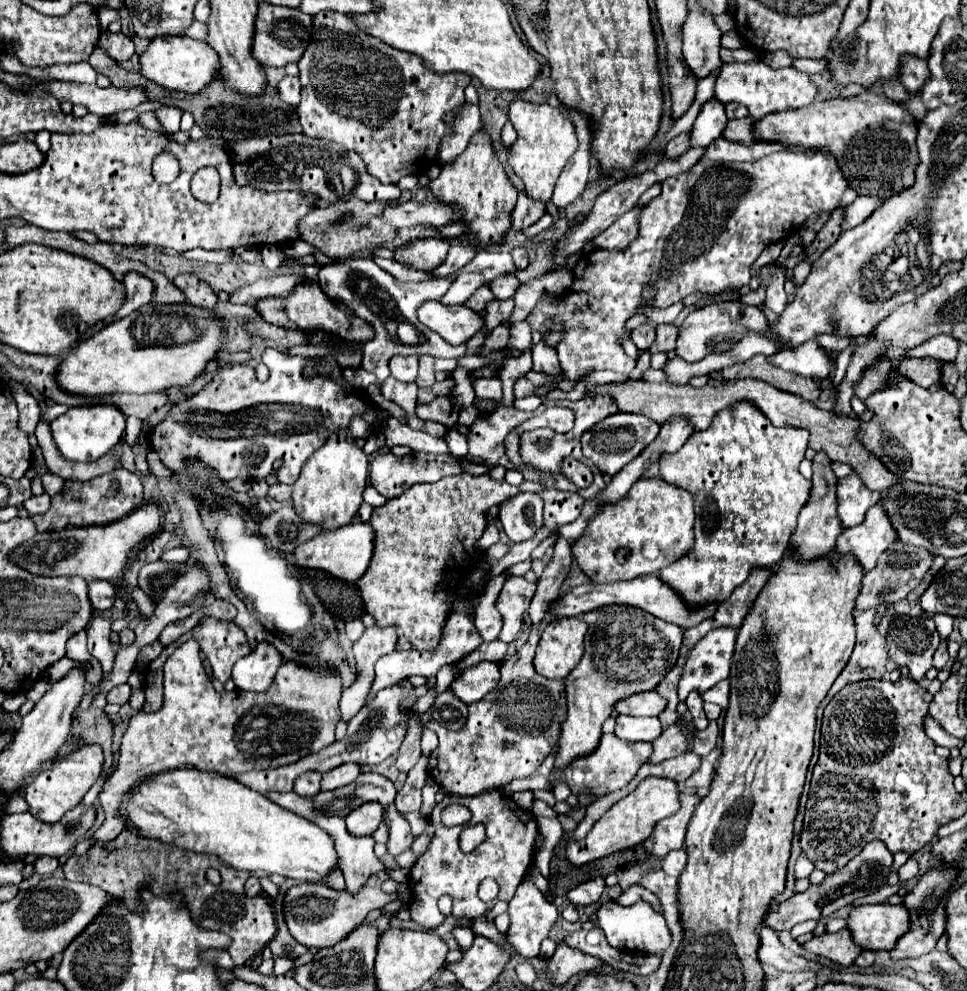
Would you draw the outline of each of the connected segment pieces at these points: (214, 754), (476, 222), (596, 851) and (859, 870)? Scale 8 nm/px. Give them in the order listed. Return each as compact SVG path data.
M187 640L185 644L177 646L175 652L165 662L163 706L153 714L145 714L145 712L133 714L123 734L117 768L99 794L99 800L107 818L103 826L95 832L95 838L113 840L123 831L124 824L117 816L115 808L119 806L125 788L133 786L135 780L143 776L171 770L171 768L183 768L183 766L195 766L199 770L209 770L209 772L223 772L227 776L249 772L249 770L281 768L283 764L293 764L295 760L311 752L319 752L327 744L333 744L335 726L341 720L339 696L341 696L343 682L341 682L341 676L335 672L329 672L329 670L317 672L317 670L319 668L311 668L303 662L285 660L277 670L273 684L265 692L243 692L237 688L231 692L227 690L217 692L199 660L199 644L195 644L195 640Z
M485 128L471 138L467 150L461 156L457 156L449 164L443 164L441 174L431 180L429 190L435 200L443 204L453 204L463 210L463 216L459 220L467 226L463 234L475 236L483 246L497 246L503 242L503 236L511 228L511 212L517 202L517 190L507 178L507 172L499 162Z
M647 776L631 794L615 802L587 832L583 840L569 840L567 842L567 860L575 866L599 860L619 850L633 848L641 844L645 838L651 836L655 824L665 816L673 816L679 810L679 788L673 780Z
M881 840L869 842L847 866L843 866L833 876L827 876L819 886L809 886L805 892L793 894L789 900L781 904L775 904L775 906L771 904L771 908L767 910L767 916L763 918L763 924L775 930L791 930L799 922L821 920L831 912L839 910L841 906L847 906L849 902L875 892L879 886L885 886L885 878L889 874L891 864L893 864L893 854L887 850L883 842Z

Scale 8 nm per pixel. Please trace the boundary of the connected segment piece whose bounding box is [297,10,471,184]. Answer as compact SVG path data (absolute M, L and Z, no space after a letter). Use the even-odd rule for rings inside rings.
M333 10L313 16L313 42L299 60L299 78L303 84L301 104L297 106L299 124L309 138L337 142L347 150L355 150L365 162L367 172L383 184L397 184L403 176L423 174L435 164L439 140L447 136L443 116L455 112L455 108L463 108L463 90L469 86L471 76L463 76L463 72L435 74L423 66L419 56L395 50L355 26L349 16Z

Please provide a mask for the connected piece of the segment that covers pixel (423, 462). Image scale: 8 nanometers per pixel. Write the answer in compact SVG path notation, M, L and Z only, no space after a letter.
M383 452L377 454L371 462L371 470L369 470L369 478L371 484L377 488L377 492L381 496L385 496L387 500L401 496L407 488L411 488L417 482L437 482L445 476L461 476L465 470L459 462L457 456L453 454L425 454L425 452L411 452L407 456L395 456L391 452Z

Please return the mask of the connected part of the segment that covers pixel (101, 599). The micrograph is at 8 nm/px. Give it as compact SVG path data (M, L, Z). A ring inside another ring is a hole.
M93 580L89 586L89 600L93 610L109 610L115 604L115 588L107 580Z

